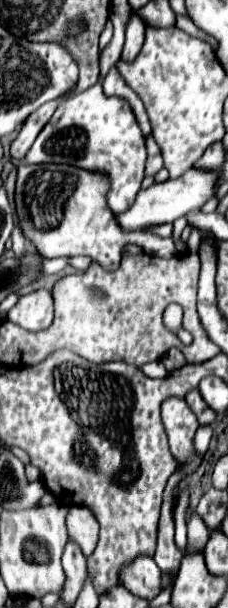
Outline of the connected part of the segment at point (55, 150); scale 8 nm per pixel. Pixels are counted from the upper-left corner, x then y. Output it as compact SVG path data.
M101 83L63 97L27 153L27 163L67 163L107 175L111 183L107 205L113 213L125 211L135 201L145 177L145 159L145 137L131 105L123 97L107 97Z

